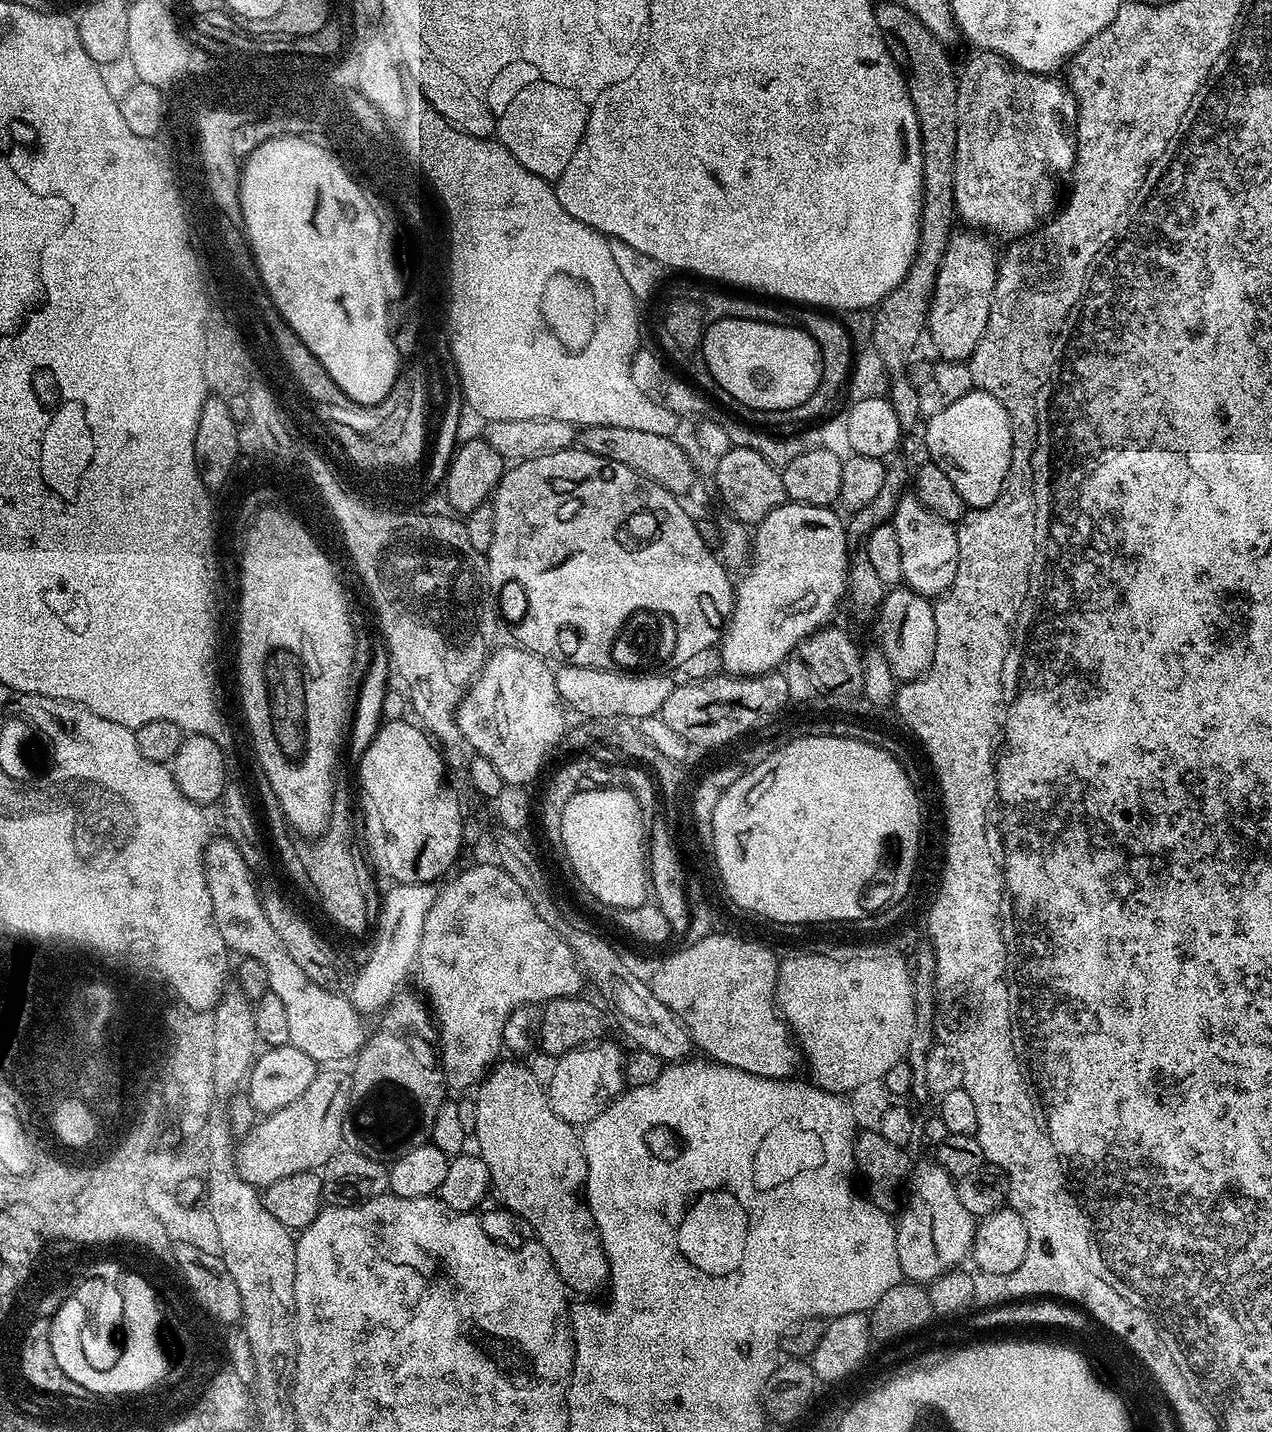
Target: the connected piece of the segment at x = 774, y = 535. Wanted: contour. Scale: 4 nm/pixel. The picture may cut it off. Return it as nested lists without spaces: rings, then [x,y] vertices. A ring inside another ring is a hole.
[[[785,502],[770,510],[770,514],[755,525],[748,576],[735,585],[732,615],[726,621],[718,645],[720,664],[724,667],[721,669],[727,675],[762,676],[779,669],[807,636],[813,636],[831,621],[828,619],[835,614],[839,604],[841,607],[848,582],[848,533],[845,521],[839,520],[832,511],[831,507]]]

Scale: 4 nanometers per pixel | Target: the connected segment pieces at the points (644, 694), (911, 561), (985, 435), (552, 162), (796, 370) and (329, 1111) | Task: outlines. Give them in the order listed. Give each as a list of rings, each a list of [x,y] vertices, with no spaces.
[[[569,664],[555,669],[558,694],[571,711],[573,708],[580,718],[611,722],[621,718],[625,721],[640,722],[643,721],[643,716],[655,717],[666,698],[670,698],[674,680],[668,676],[659,676],[656,672],[647,672],[637,674],[632,670],[613,670],[611,667],[594,670]]]
[[[905,494],[900,497],[890,525],[897,532],[903,583],[919,596],[939,598],[945,595],[958,574],[956,524],[922,506],[915,494]]]
[[[973,390],[967,392],[938,414],[927,417],[924,444],[931,463],[937,464],[954,482],[954,490],[969,509],[985,508],[995,502],[1008,480],[1012,461],[1012,427],[1006,410],[990,394]]]
[[[545,80],[531,84],[526,86],[526,90],[518,90],[510,106],[506,106],[506,114],[499,116],[503,121],[503,135],[499,141],[506,146],[506,150],[510,150],[510,154],[514,154],[514,158],[518,158],[518,162],[522,162],[522,166],[526,166],[526,170],[530,170],[530,174],[538,174],[538,178],[555,182],[560,179],[562,170],[570,166],[570,158],[574,158],[574,150],[578,150],[582,142],[588,121],[588,110],[589,105],[586,101],[578,98],[574,90],[566,90],[561,84],[551,84]]]
[[[721,318],[714,320],[712,325],[703,332],[702,352],[704,350],[704,364],[708,367],[708,372],[712,375],[712,380],[729,396],[732,400],[737,400],[744,408],[753,408],[756,412],[788,412],[791,413],[798,406],[802,406],[802,402],[806,402],[806,398],[810,398],[810,394],[814,394],[814,390],[820,385],[820,373],[822,365],[820,362],[820,348],[814,342],[812,333],[803,332],[802,329],[793,326],[791,323],[767,324],[761,320],[749,320],[741,318],[741,320],[728,320],[729,318]]]
[[[317,1071],[316,1077],[296,1101],[267,1113],[253,1123],[249,1132],[235,1145],[236,1170],[247,1184],[263,1190],[278,1178],[290,1174],[316,1172],[341,1151],[344,1144],[344,1120],[348,1116],[348,1095],[352,1077],[347,1071]]]

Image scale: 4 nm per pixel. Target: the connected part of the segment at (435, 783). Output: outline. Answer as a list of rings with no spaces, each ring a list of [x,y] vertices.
[[[404,720],[388,722],[381,723],[369,748],[358,760],[360,788],[368,799],[364,804],[368,811],[368,848],[372,851],[377,870],[389,876],[389,881],[397,884],[432,884],[455,862],[456,855],[462,849],[464,816],[451,786],[444,781],[441,753],[429,733]]]

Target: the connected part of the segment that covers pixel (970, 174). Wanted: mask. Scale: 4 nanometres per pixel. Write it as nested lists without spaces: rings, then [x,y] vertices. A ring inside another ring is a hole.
[[[983,50],[959,73],[956,85],[958,98],[958,146],[954,154],[954,198],[956,215],[972,228],[985,228],[996,236],[1005,236],[1005,241],[1019,240],[1027,236],[1032,211],[1029,207],[1029,192],[1033,180],[1044,168],[1046,154],[1054,147],[1052,131],[1056,128],[1055,112],[1066,100],[1066,92],[1056,78],[1044,74],[1023,72],[1012,61],[996,52]]]

